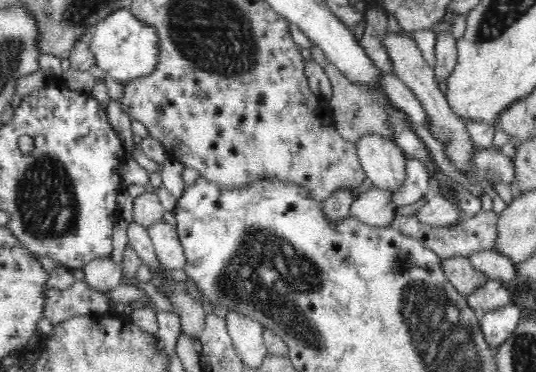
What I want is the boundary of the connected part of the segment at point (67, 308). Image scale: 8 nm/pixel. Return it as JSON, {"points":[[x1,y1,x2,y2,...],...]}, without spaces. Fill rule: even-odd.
{"points":[[83,281,67,289,41,289,40,317,55,324,76,314,104,315,109,305,102,292,92,291]]}

